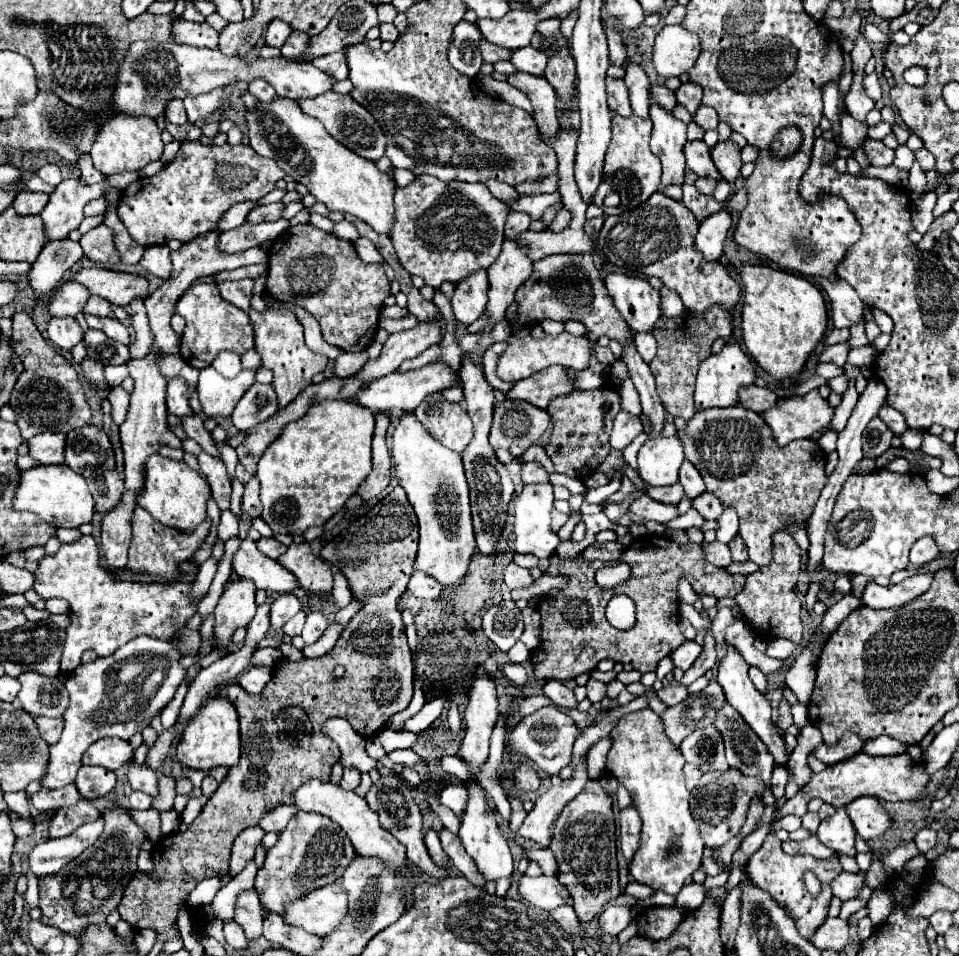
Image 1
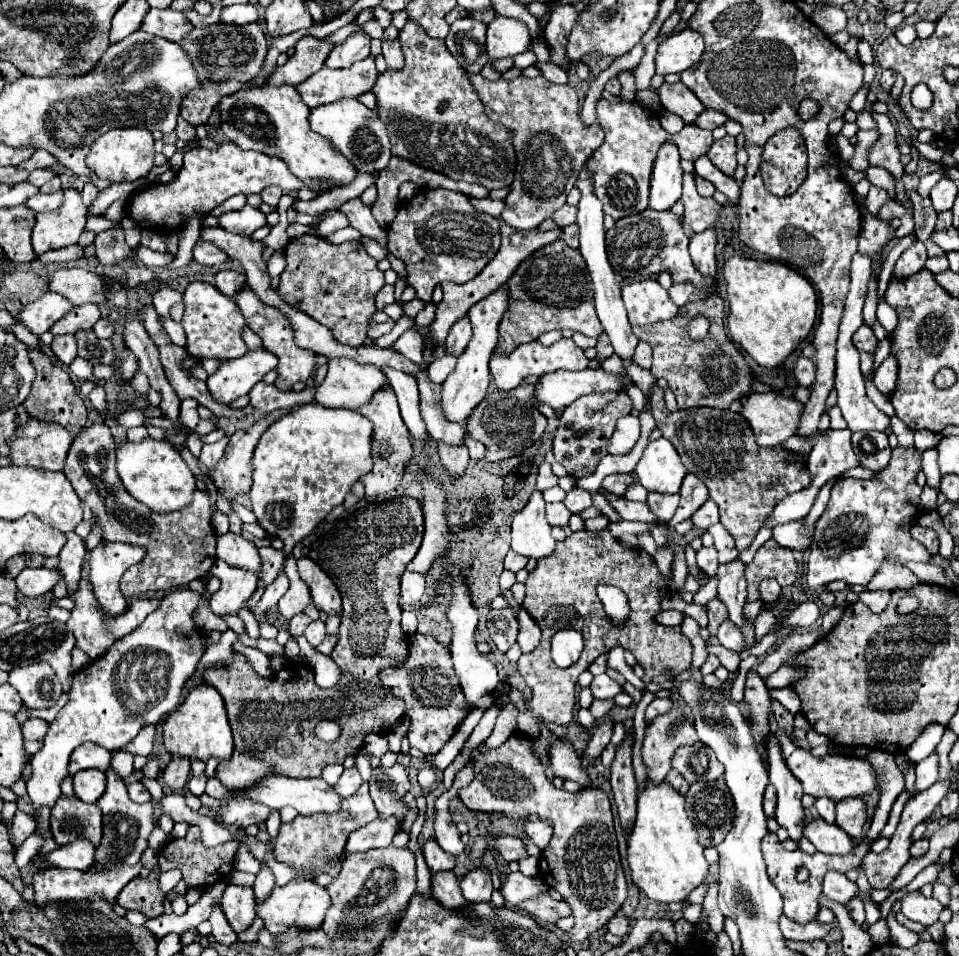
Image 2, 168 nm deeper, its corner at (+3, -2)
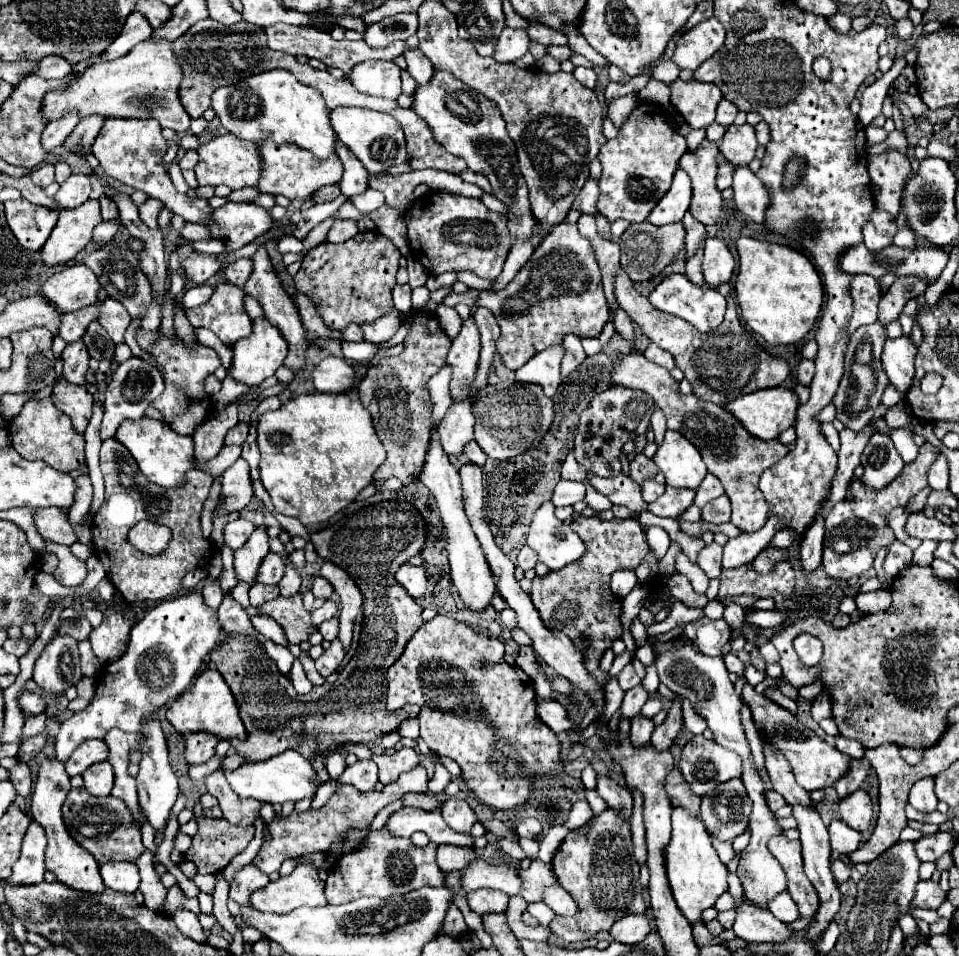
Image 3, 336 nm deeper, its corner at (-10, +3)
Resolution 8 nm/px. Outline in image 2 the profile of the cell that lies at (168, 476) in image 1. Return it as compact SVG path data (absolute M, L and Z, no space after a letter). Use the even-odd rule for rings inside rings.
M146 439L142 443L124 443L116 447L118 473L126 491L150 507L154 513L172 513L190 505L196 491L196 477L186 467L170 441Z

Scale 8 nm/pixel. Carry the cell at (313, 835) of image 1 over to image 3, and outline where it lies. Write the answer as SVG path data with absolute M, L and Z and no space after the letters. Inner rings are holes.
M419 764L415 770L405 772L403 776L399 776L399 780L395 784L383 786L381 790L359 792L357 788L351 788L349 784L343 784L331 794L327 804L317 808L317 810L293 812L289 816L283 816L281 812L275 812L273 822L267 824L267 830L271 832L271 840L262 844L252 864L255 864L262 872L269 875L278 871L287 859L307 856L307 854L315 854L315 852L327 852L329 846L335 840L339 840L347 828L353 826L353 828L367 830L367 826L373 822L375 814L381 808L385 808L387 804L391 804L393 798L399 800L405 792L425 792L427 782L429 782L427 770Z

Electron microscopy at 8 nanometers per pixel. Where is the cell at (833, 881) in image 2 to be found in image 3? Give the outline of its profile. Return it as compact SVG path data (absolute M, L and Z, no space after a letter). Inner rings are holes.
M835 860L835 862L831 864L831 872L833 872L833 876L835 876L835 880L837 880L839 884L851 878L851 872L849 872L849 866L847 866L847 864L843 864L841 860Z

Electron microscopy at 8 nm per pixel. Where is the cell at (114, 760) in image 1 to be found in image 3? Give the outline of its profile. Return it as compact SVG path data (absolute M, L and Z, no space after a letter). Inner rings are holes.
M85 740L83 744L79 744L79 748L75 748L75 752L71 754L71 760L67 760L65 770L69 776L79 776L83 774L91 764L95 762L103 762L107 760L109 750L107 744L103 740Z

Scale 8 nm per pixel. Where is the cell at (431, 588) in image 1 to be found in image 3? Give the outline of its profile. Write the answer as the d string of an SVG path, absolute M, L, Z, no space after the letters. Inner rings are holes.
M403 564L397 572L395 572L395 580L413 596L419 598L427 592L427 576L423 566L409 566Z

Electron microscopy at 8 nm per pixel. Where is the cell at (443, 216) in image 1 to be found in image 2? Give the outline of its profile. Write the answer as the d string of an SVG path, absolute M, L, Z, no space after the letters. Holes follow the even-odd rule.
M420 189L410 201L402 203L396 219L388 227L388 249L406 263L408 283L416 289L418 299L428 301L436 285L446 281L466 283L476 277L496 255L500 247L500 221L488 213L478 213L470 197L448 189Z

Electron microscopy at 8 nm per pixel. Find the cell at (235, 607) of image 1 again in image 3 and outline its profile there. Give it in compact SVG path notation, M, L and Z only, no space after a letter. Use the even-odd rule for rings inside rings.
M255 526L247 544L243 544L243 548L235 550L235 570L237 570L239 580L253 582L257 568L267 554L269 554L267 526Z

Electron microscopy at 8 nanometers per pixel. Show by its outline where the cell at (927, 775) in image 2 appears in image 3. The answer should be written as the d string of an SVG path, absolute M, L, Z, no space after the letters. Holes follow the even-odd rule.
M925 778L925 780L919 780L913 788L911 788L911 794L909 794L909 804L923 812L923 814L931 814L937 810L937 796L935 796L935 790L933 790L933 778Z

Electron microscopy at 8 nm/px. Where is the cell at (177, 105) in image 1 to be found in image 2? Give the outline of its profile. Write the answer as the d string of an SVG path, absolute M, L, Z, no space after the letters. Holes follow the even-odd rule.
M180 117L180 119L178 119L178 125L176 125L176 135L178 135L178 139L182 139L182 141L192 141L192 139L196 137L196 129Z

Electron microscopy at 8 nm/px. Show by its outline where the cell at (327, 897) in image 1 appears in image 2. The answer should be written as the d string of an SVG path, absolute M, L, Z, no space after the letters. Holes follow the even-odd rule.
M290 881L288 885L282 887L274 887L272 895L256 907L258 915L264 919L264 925L270 933L278 935L278 933L286 933L286 929L290 925L298 927L298 929L320 929L322 921L324 921L324 913L330 909L330 895L326 893L324 887L320 887L314 881Z

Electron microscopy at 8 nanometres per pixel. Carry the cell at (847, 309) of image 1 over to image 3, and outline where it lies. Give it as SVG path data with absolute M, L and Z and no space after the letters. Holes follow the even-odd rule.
M901 336L895 340L885 340L883 346L883 354L881 354L881 362L883 362L883 370L887 372L891 384L905 396L907 388L911 388L913 384L913 360L917 354L917 346L913 344L911 336Z

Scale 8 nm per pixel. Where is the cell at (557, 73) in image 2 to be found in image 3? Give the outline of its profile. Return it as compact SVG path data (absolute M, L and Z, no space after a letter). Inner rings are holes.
M575 68L575 78L587 88L595 88L597 86L597 74L591 68Z

